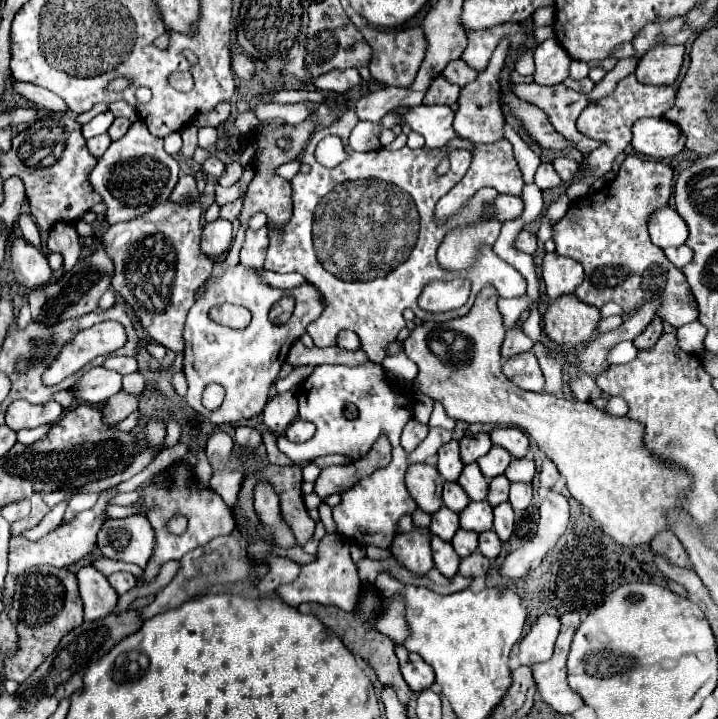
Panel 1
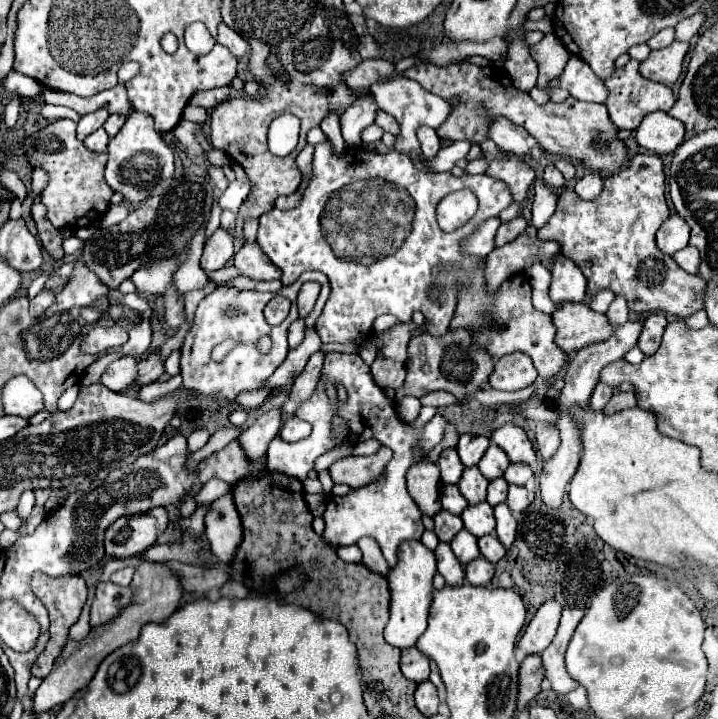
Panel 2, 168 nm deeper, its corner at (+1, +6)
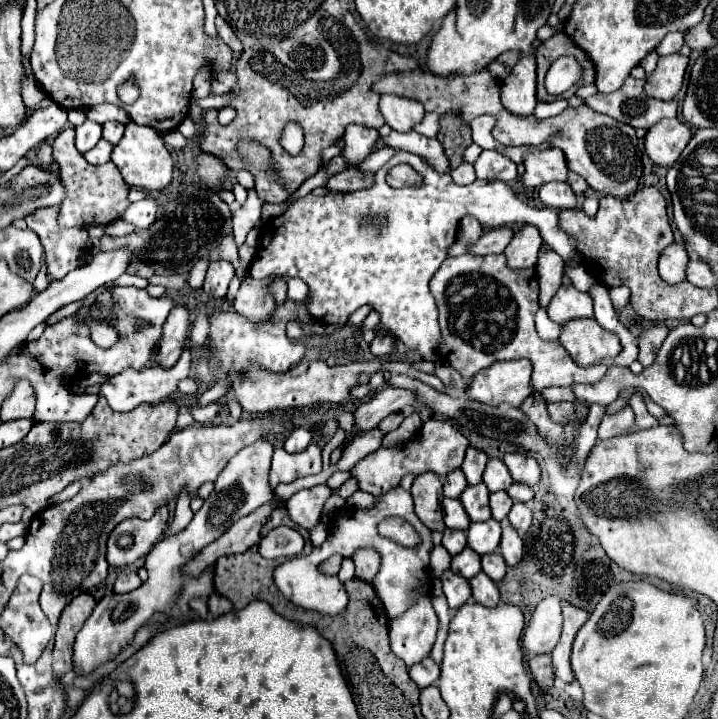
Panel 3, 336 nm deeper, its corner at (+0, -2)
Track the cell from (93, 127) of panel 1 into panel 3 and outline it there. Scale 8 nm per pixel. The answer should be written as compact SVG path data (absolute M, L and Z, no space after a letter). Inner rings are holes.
M85 121L81 127L75 127L75 129L77 129L75 145L77 145L79 153L87 153L101 139L101 125L95 121Z

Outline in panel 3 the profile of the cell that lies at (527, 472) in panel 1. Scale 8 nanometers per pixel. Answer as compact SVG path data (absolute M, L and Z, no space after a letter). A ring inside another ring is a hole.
M513 483L509 489L507 489L509 497L513 501L521 501L521 503L529 503L533 499L533 489L529 485L523 485L523 483Z

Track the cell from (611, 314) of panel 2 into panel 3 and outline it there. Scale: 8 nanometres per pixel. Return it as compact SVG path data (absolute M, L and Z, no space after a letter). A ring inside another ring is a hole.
M615 287L609 291L611 293L611 301L613 301L613 307L617 311L621 311L627 303L629 303L629 289L627 287Z

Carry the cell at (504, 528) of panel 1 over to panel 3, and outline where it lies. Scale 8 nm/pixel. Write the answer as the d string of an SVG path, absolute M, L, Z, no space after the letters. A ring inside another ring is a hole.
M507 519L501 521L501 529L503 529L503 537L501 537L499 553L503 555L509 567L515 567L523 559L523 539L519 537L519 533L511 527Z

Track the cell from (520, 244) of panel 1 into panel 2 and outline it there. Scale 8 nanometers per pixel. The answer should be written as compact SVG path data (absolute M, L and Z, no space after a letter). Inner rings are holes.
M518 217L510 223L500 225L496 231L496 247L502 247L502 245L514 241L518 235L522 235L522 231L526 231L526 227L528 227L528 221L524 217Z

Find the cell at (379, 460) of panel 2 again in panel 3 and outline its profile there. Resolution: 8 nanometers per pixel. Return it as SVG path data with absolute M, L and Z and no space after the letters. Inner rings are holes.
M429 419L421 427L421 435L415 435L413 439L393 445L393 447L381 447L375 453L363 457L353 469L353 477L359 479L359 489L367 491L371 495L383 495L399 485L399 481L411 473L411 475L421 475L427 471L437 473L439 477L445 477L449 471L455 471L461 467L465 451L469 447L469 441L465 435L461 435L449 421L439 421L439 419Z

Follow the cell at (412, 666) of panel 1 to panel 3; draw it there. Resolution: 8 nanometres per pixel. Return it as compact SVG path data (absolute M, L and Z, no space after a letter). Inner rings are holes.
M427 657L427 659L423 659L421 663L417 663L417 665L413 665L411 669L409 669L409 675L411 675L411 679L415 679L415 683L417 683L417 687L429 687L429 685L433 685L437 679L439 679L439 665L431 659L431 657Z

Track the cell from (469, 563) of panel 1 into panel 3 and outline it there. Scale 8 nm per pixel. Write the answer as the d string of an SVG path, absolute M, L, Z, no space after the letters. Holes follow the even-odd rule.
M479 573L475 575L471 581L471 591L473 591L473 599L485 607L497 607L497 603L501 601L499 597L499 589L497 585L485 575L485 573Z

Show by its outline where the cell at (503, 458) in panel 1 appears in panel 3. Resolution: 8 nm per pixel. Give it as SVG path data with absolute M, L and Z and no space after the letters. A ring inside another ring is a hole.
M489 459L487 469L483 473L483 483L493 493L493 491L507 489L513 483L513 479L511 479L511 475L509 475L509 471L501 459Z

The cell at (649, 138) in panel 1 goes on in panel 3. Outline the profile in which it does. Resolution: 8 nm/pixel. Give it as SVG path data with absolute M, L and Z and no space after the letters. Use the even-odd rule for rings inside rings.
M663 119L647 131L645 149L653 163L671 167L679 159L689 139L691 131L689 127L685 127L685 123L681 123L679 119Z

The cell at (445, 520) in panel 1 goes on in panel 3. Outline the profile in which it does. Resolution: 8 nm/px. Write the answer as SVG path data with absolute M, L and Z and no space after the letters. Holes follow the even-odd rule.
M445 529L443 531L443 547L451 553L457 555L467 547L467 535L463 531L455 531L455 529Z

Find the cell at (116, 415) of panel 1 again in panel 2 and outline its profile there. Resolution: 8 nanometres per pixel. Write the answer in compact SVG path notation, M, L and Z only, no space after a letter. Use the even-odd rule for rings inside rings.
M148 357L138 363L138 387L156 381L164 373L164 363L158 357Z

